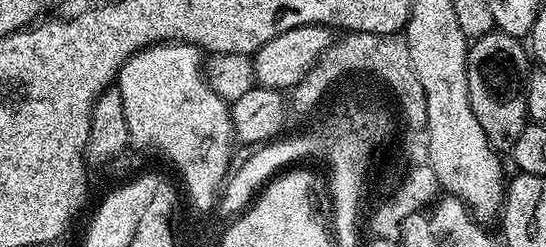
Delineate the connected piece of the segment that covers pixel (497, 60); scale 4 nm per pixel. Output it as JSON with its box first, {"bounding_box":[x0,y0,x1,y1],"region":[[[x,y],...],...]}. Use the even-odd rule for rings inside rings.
{"bounding_box":[468,30,530,150],"region":[[[499,30],[488,32],[485,36],[475,37],[468,46],[468,93],[470,94],[470,110],[474,110],[474,118],[482,130],[486,130],[486,138],[490,146],[497,150],[511,150],[514,142],[518,142],[518,134],[530,123],[526,106],[526,83],[530,75],[530,52],[524,48],[519,39]]]}

